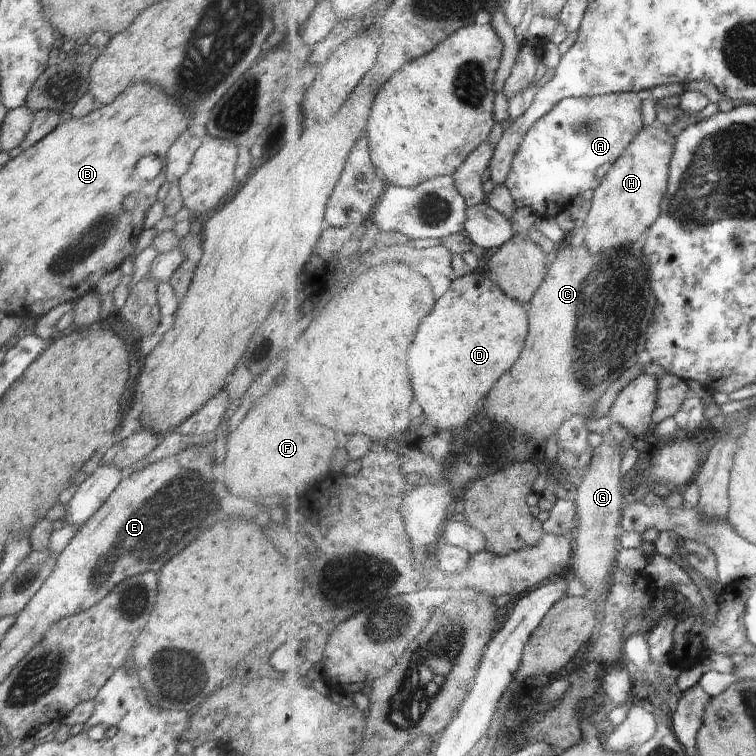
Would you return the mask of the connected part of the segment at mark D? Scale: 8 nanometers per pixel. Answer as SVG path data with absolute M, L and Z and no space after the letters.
M470 272L454 279L449 290L437 301L437 306L422 321L422 330L410 348L410 376L414 378L416 398L430 422L438 428L466 426L498 380L520 360L528 338L528 307L508 296L494 275Z

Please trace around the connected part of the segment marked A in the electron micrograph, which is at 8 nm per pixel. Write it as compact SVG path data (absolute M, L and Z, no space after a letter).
M614 93L597 97L568 97L556 105L550 114L541 118L526 135L520 147L506 186L512 190L517 205L533 208L540 218L553 218L568 208L573 208L574 198L596 190L617 165L618 159L646 128L642 106L644 100L637 93Z

